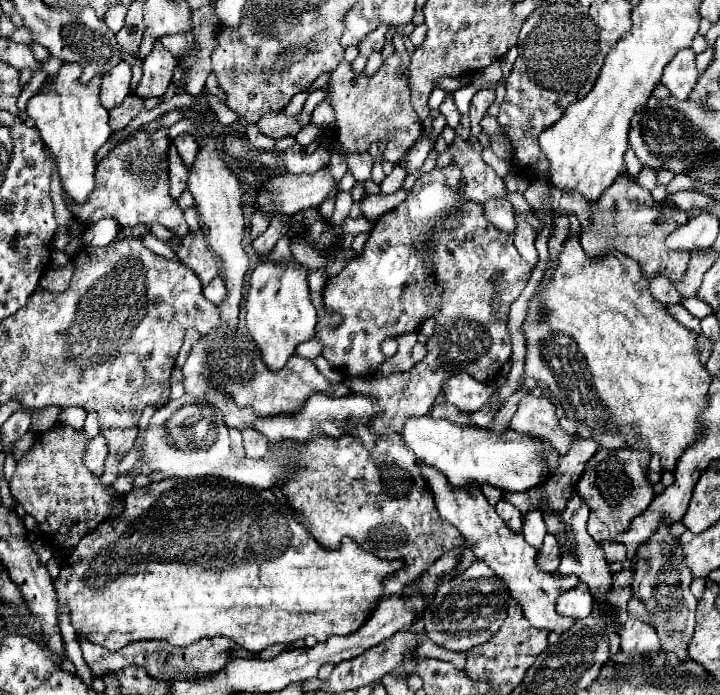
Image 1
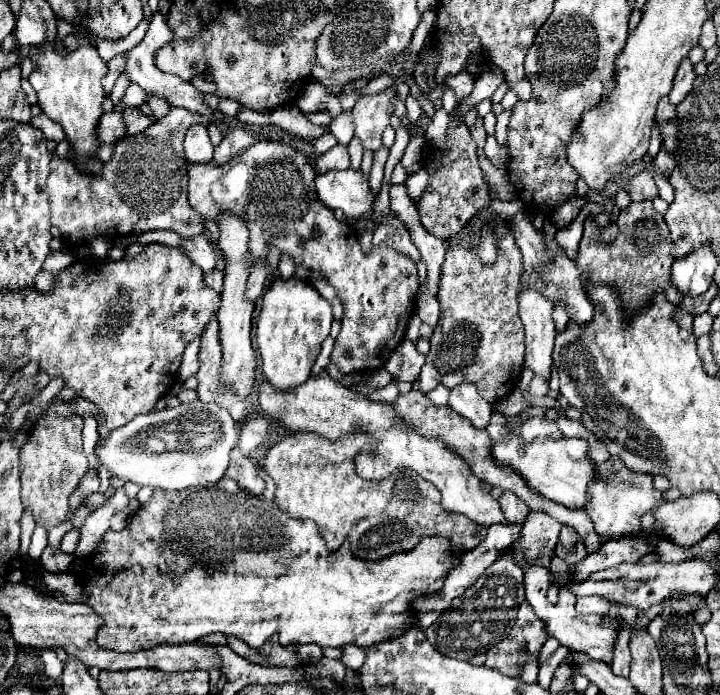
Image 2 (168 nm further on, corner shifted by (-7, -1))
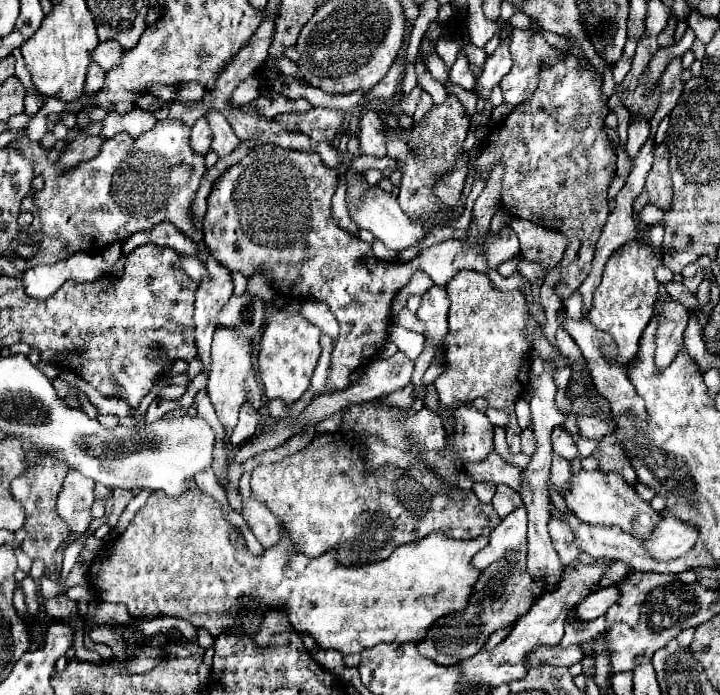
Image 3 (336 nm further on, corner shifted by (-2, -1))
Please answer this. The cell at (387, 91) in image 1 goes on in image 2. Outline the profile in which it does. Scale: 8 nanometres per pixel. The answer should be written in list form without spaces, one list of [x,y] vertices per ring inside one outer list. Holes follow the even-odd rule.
[[[391,86],[381,94],[359,98],[353,106],[355,134],[361,138],[363,148],[375,152],[381,146],[381,134],[389,126],[389,116],[393,114],[391,100],[395,96],[395,86]]]

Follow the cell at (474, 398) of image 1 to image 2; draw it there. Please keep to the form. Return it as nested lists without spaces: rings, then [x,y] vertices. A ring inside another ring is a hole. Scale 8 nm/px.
[[[465,382],[465,384],[459,384],[457,388],[453,388],[449,402],[451,402],[451,408],[457,414],[471,420],[471,424],[475,428],[481,428],[481,430],[487,428],[493,410],[491,410],[491,404],[479,396],[475,384]]]

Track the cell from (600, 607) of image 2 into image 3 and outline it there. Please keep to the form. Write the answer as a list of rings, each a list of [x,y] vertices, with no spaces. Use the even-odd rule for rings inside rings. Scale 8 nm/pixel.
[[[608,586],[608,588],[598,588],[596,592],[592,592],[590,596],[586,596],[578,606],[576,606],[576,614],[582,620],[594,620],[598,616],[604,616],[606,610],[618,600],[618,588],[616,586]]]

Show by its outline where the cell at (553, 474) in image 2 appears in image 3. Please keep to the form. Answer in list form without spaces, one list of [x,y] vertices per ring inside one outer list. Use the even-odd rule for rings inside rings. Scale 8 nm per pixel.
[[[574,470],[570,476],[568,488],[562,492],[562,498],[572,514],[576,514],[582,522],[602,524],[602,526],[620,526],[624,532],[632,534],[638,540],[646,540],[658,524],[660,514],[652,510],[648,502],[644,502],[634,488],[620,476],[620,474],[606,474],[602,470]]]

